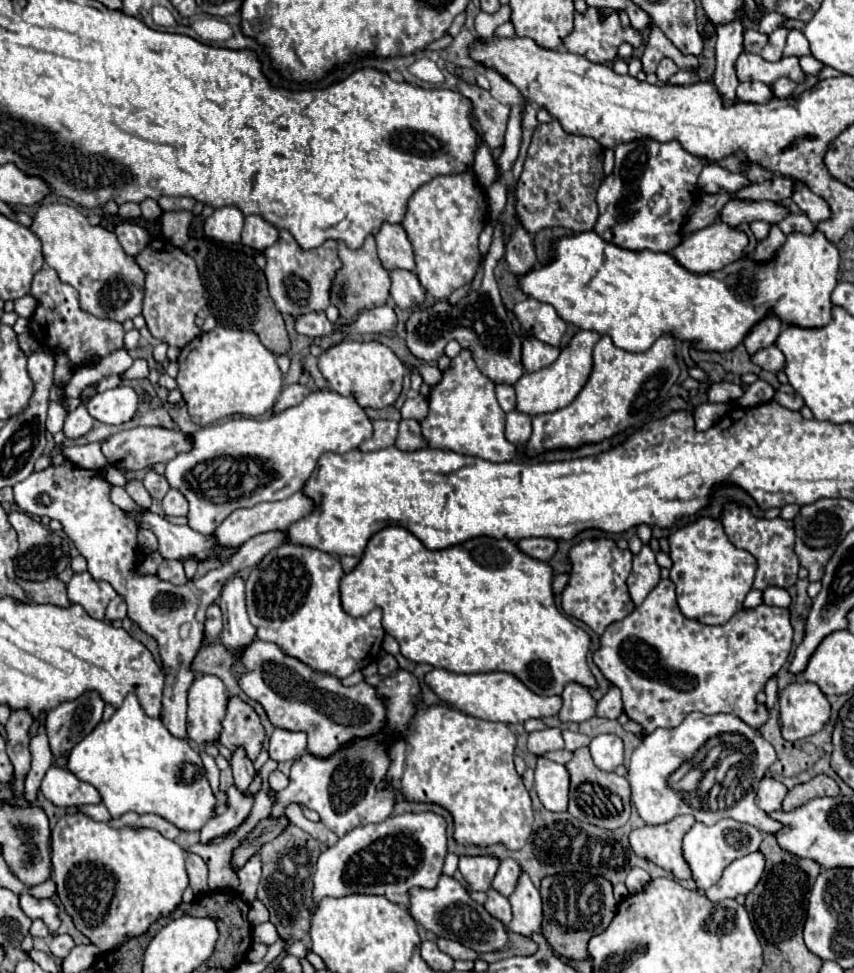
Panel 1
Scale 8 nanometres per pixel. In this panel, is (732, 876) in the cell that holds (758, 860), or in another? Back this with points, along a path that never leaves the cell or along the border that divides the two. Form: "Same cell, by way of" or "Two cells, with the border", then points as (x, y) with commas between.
Same cell, by way of (743, 864)

